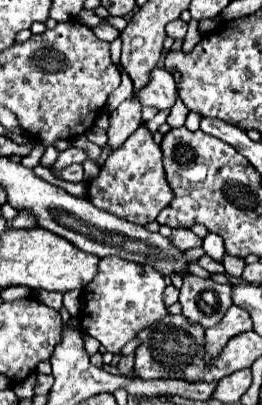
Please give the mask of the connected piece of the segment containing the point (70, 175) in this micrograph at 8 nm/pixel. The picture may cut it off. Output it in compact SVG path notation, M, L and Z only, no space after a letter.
M83 164L67 166L67 168L61 170L57 176L63 178L63 180L69 180L69 182L83 182Z

